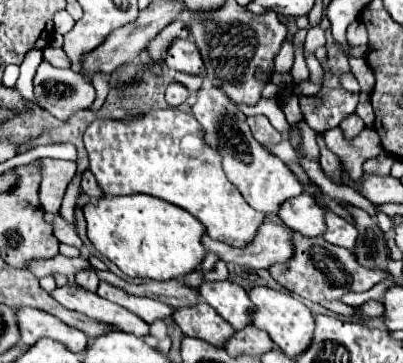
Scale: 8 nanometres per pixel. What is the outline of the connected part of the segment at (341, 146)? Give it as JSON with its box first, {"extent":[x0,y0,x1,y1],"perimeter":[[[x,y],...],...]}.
{"extent":[324,128,378,180],"perimeter":[[[332,128],[324,132],[326,146],[344,162],[344,168],[354,180],[362,174],[362,164],[378,154],[378,136],[364,130],[354,140],[346,140],[342,128]]]}

